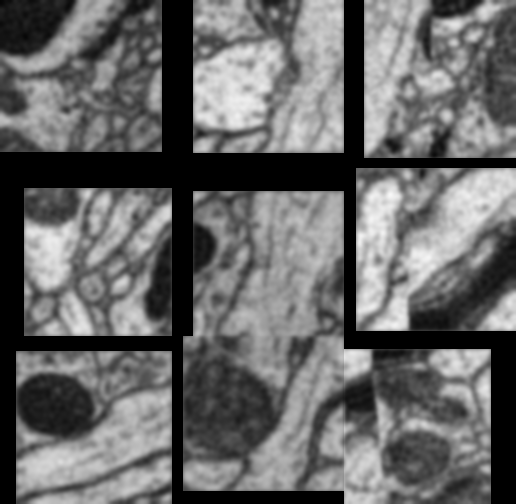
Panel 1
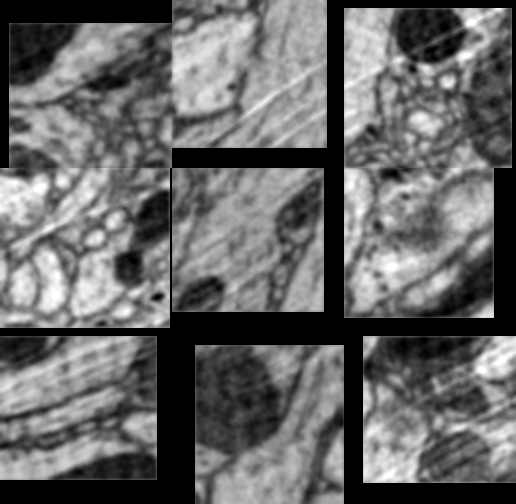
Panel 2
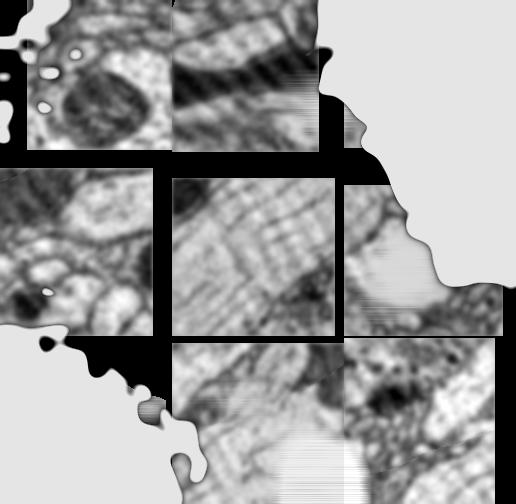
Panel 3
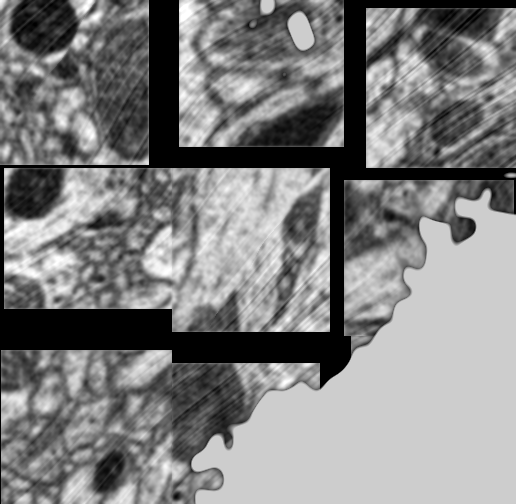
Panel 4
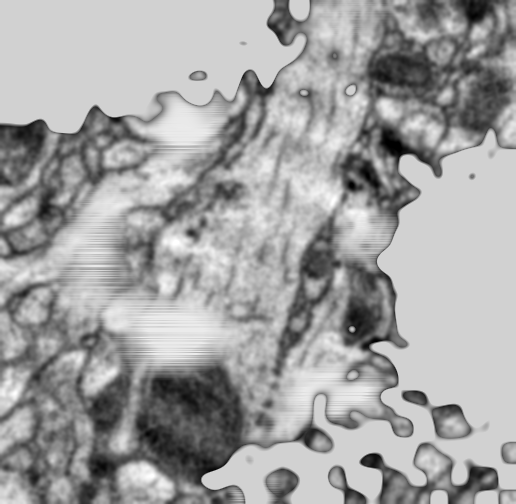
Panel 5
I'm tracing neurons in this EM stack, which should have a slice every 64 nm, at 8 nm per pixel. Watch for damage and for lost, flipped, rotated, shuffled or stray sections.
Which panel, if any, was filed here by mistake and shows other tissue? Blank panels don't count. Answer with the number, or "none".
none

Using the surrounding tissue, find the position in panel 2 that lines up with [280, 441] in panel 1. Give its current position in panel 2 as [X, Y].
[281, 445]

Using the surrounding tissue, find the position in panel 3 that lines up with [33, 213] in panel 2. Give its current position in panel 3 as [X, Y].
[134, 40]

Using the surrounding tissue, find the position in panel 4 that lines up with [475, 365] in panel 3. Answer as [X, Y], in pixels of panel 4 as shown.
[184, 57]

